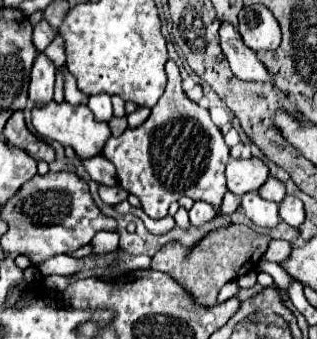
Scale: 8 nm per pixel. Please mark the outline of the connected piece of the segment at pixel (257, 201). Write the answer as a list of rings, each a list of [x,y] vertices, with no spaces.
[[[248,192],[242,196],[242,212],[256,224],[264,228],[272,228],[280,222],[278,206],[274,202],[264,200],[258,192]]]

